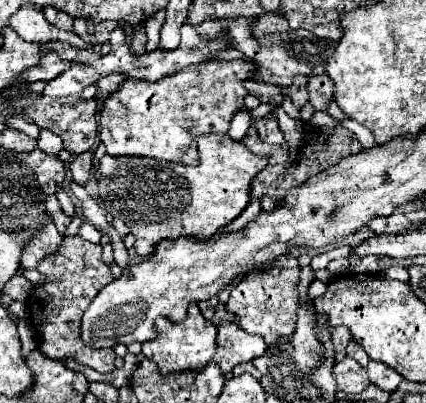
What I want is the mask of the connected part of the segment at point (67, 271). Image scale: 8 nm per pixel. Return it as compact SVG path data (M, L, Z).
M63 236L57 254L47 254L37 270L47 276L47 284L37 288L27 306L31 310L33 326L41 338L39 350L45 352L49 358L75 358L77 362L91 366L93 370L107 374L115 370L115 352L113 350L93 350L81 340L81 316L97 296L97 292L113 280L109 266L101 258L101 246L91 244L77 236Z

